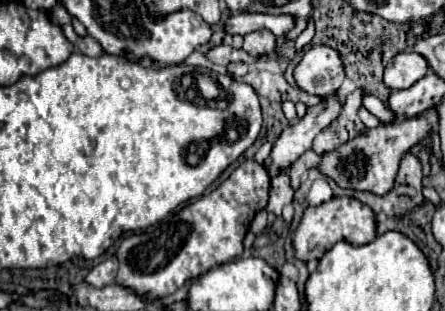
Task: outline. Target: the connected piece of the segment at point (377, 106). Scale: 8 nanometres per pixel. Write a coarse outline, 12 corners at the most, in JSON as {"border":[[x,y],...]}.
{"border":[[374,95],[362,99],[370,113],[380,121],[394,121],[394,113],[384,107],[380,99]]}

